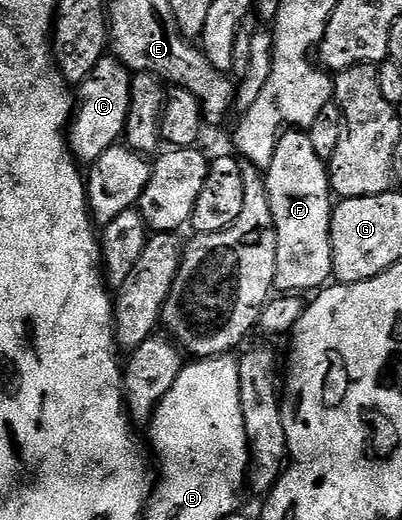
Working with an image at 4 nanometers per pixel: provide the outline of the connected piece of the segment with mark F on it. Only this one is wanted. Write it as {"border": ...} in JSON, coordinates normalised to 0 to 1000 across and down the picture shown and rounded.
{"border":[[[721,246],[694,263],[677,315],[659,321],[667,392],[687,438],[687,531],[682,548],[701,562],[789,560],[831,525],[821,467],[826,367],[813,313],[776,285],[769,256]]]}

